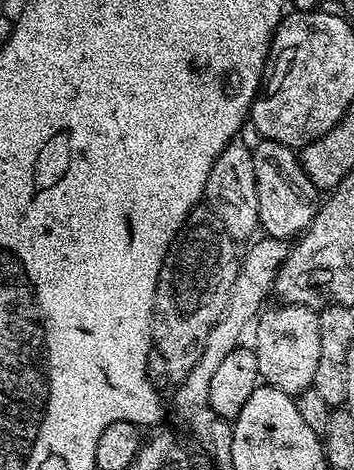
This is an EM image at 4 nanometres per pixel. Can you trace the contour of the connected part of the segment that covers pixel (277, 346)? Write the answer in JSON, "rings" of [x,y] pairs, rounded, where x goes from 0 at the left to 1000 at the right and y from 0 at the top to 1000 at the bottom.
{"rings":[[[777,647],[768,660],[746,657],[715,694],[734,806],[751,819],[794,834],[842,843],[856,830],[884,823],[884,800],[895,791],[895,766],[907,760],[907,698],[901,670],[876,651]]]}

